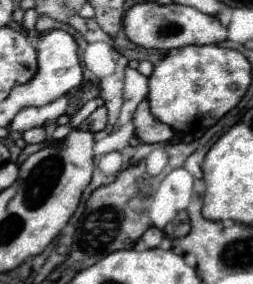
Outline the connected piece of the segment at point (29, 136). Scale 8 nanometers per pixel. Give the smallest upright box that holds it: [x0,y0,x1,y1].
[22,127,46,145]

